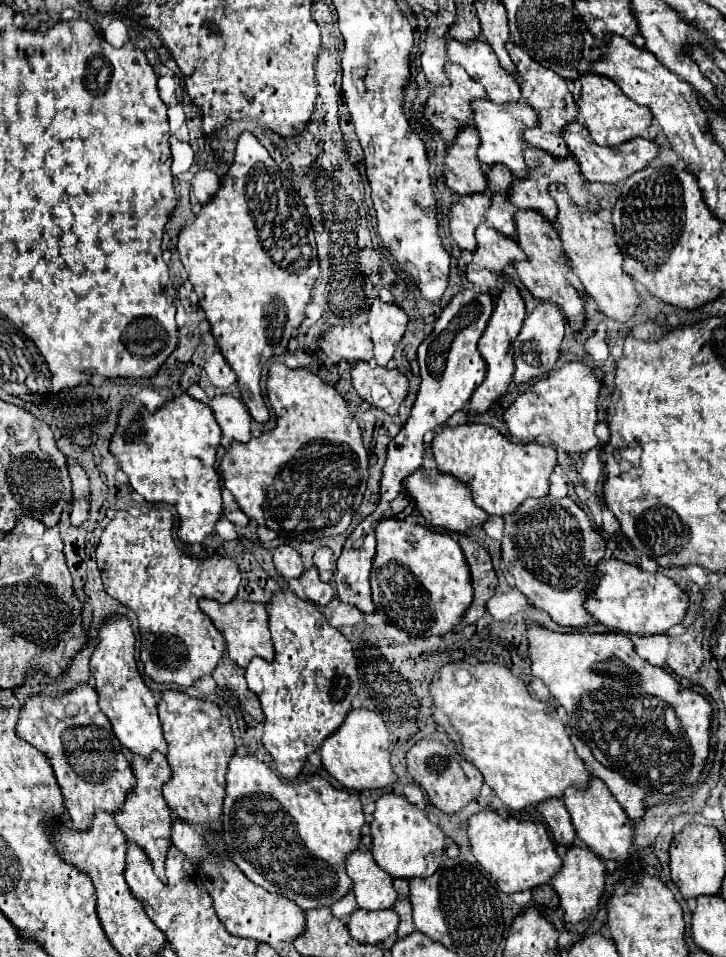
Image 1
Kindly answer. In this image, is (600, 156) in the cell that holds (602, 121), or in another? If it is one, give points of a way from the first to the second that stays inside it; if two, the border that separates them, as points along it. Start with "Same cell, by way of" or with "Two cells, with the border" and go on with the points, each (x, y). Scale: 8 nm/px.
Two cells, with the border (578, 120), (586, 127), (586, 130), (590, 133), (590, 138), (593, 138), (597, 145), (616, 147), (629, 142)

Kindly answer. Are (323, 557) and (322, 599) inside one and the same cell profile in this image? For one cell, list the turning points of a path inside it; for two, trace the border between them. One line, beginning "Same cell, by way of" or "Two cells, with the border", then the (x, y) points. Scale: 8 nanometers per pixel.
Two cells, with the border (314, 566), (317, 566), (320, 578), (324, 582), (333, 581)

